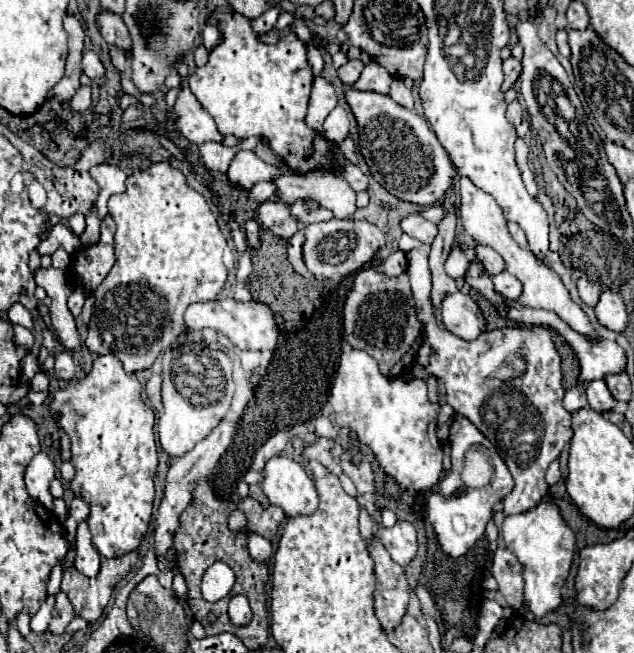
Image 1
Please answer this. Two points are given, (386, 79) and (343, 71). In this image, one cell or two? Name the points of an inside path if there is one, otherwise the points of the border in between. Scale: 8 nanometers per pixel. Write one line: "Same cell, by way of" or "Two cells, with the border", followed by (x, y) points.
Two cells, with the border (353, 85), (354, 82), (357, 82), (358, 78), (360, 78), (360, 76), (362, 75), (365, 66)

